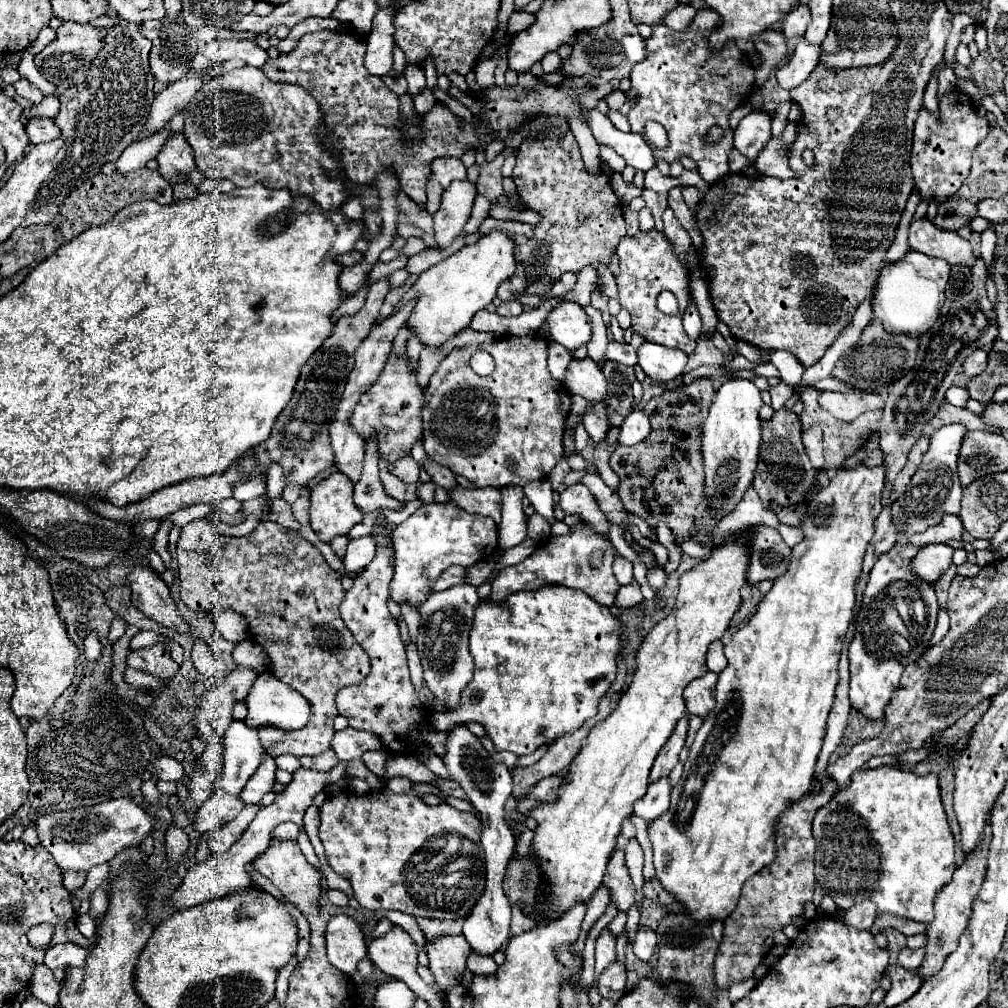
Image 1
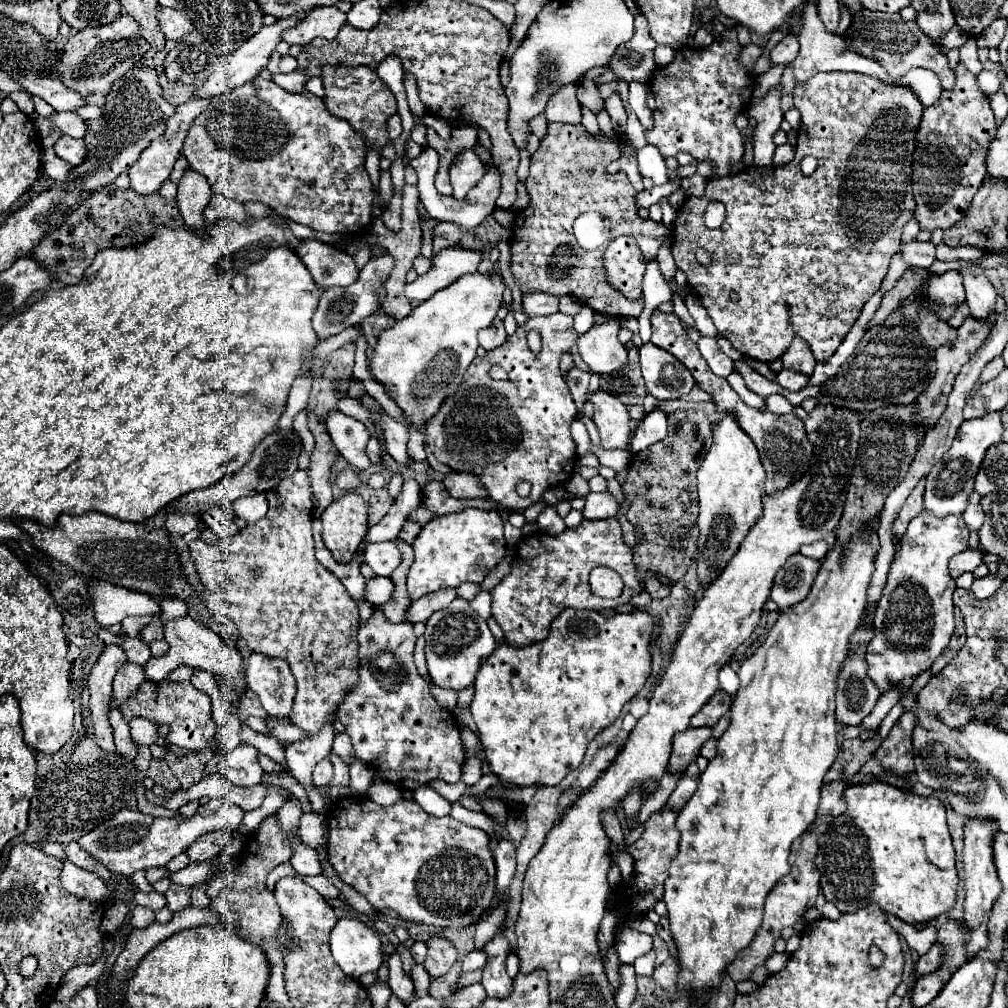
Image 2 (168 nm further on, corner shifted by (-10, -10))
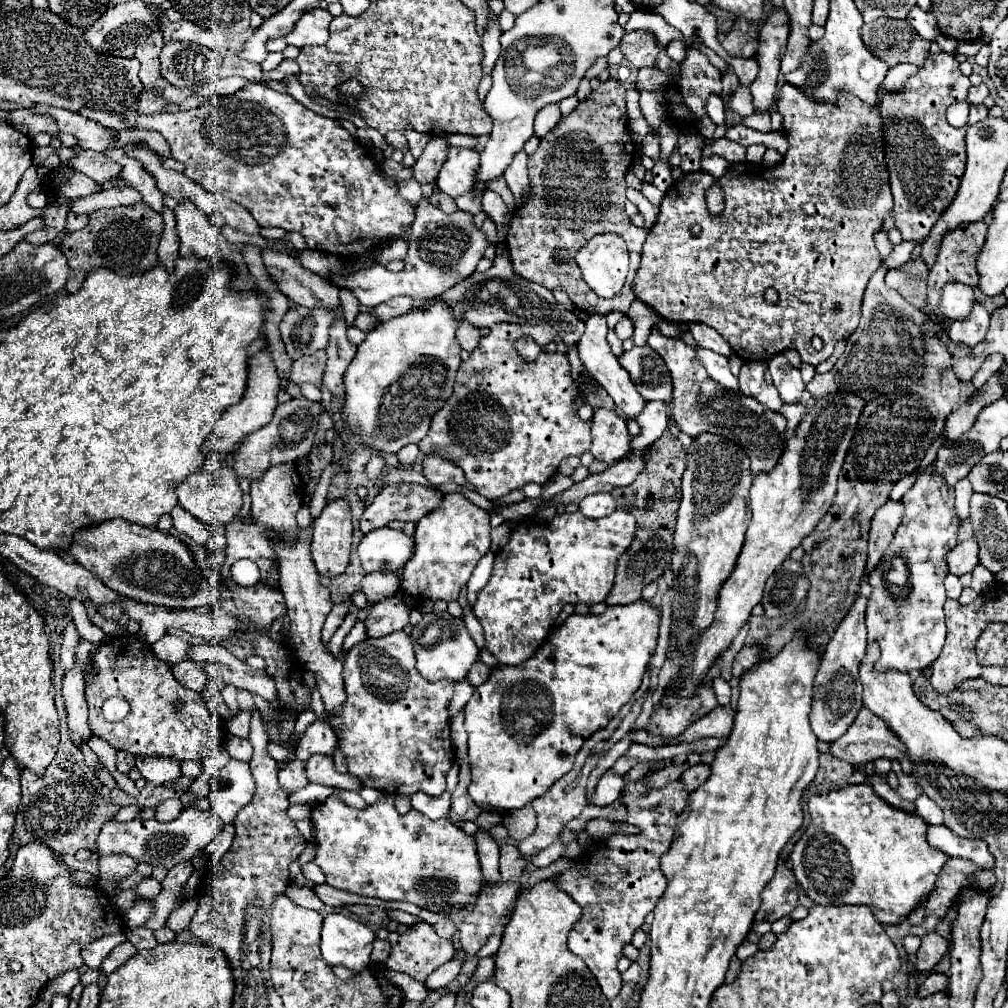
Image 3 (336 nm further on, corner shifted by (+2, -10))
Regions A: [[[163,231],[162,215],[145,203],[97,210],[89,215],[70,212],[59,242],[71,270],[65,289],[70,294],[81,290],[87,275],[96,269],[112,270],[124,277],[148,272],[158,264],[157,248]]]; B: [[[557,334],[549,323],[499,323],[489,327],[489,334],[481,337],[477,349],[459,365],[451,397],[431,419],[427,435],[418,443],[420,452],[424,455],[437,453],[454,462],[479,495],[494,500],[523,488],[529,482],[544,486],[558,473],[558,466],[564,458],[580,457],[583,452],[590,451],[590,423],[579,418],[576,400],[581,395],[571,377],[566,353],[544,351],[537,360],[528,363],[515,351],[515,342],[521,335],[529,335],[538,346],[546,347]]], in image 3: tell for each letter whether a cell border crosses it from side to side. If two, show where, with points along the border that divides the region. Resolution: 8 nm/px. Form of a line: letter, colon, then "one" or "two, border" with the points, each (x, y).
A: two, border (88, 215), (89, 218), (85, 226), (75, 231), (66, 231)
B: one

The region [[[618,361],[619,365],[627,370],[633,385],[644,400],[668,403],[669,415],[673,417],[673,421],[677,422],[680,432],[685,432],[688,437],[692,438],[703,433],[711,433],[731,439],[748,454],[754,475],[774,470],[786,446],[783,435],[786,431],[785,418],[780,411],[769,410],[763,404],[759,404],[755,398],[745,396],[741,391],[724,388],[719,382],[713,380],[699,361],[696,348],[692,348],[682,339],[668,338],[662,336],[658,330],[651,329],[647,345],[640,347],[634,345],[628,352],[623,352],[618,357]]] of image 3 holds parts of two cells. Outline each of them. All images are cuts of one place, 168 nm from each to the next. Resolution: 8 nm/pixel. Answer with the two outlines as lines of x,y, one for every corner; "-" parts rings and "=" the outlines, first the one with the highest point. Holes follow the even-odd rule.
651,329
647,345
651,346
651,349
662,358
662,361
665,361
667,369
669,369
672,380
672,400
671,403
668,403
669,415
673,417
673,421
677,422
680,432
685,432
688,437
692,438
703,433
711,433
731,439
748,454
754,475
774,470
774,466
777,465
777,461
781,458
786,446
785,436
783,435
786,431
786,420
780,414
780,411
769,410
763,404
759,404
755,398
745,396
741,391
721,386
719,382
709,376
706,368
699,361
696,348
692,348
682,339
668,338
662,336
658,330
=
634,345
618,357
629,373
636,390
644,400
671,403
672,380
665,361
651,349
651,346

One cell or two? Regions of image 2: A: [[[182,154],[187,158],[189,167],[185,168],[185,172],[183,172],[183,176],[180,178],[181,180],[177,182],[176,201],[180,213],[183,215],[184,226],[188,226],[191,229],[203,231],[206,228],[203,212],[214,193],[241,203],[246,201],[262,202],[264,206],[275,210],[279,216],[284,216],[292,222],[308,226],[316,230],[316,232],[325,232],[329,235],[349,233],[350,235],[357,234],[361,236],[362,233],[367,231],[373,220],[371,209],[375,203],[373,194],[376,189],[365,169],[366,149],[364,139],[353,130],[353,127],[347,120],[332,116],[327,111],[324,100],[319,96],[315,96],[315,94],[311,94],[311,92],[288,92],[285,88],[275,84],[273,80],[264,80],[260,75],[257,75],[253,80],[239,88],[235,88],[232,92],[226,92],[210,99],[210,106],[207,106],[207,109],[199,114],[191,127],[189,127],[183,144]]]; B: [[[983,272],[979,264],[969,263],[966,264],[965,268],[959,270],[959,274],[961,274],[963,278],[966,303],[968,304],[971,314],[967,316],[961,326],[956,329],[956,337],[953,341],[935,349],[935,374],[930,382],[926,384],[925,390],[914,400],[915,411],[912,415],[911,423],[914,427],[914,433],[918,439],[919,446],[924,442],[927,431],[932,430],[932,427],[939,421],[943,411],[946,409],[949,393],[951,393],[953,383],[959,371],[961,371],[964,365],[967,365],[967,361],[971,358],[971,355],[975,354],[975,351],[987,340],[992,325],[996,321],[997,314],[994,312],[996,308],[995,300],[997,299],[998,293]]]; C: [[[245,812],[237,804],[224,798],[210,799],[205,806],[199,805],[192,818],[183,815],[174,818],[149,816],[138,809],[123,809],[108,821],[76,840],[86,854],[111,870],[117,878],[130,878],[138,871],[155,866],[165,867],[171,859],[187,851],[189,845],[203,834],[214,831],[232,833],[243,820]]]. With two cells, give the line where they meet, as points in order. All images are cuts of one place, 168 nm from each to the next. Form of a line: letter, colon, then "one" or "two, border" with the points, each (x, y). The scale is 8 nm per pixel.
A: two, border (189, 167), (197, 170), (206, 179), (214, 192)
B: two, border (993, 312), (985, 319), (976, 319), (970, 315)
C: one

